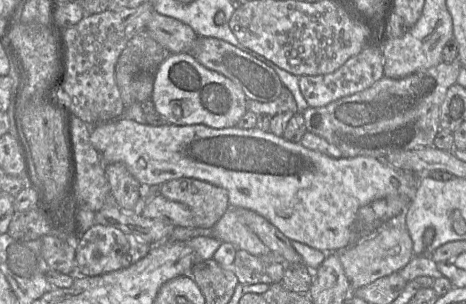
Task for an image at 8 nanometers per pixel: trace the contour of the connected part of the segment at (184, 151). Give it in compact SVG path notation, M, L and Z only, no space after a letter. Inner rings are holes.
M121 117L93 126L90 142L105 165L116 162L125 164L144 188L158 188L165 182L179 178L211 183L227 190L229 207L252 210L266 218L291 241L301 242L327 254L340 252L353 243L353 224L358 210L389 194L396 194L397 170L401 170L369 156L333 158L257 127L215 129L204 124L152 126Z

